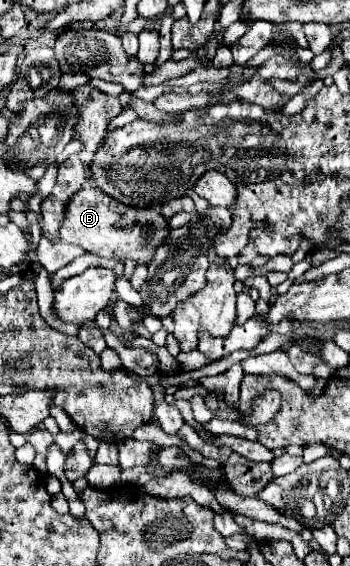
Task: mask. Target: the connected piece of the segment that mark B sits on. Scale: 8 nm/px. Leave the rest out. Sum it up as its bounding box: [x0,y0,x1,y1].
[59,183,169,263]

